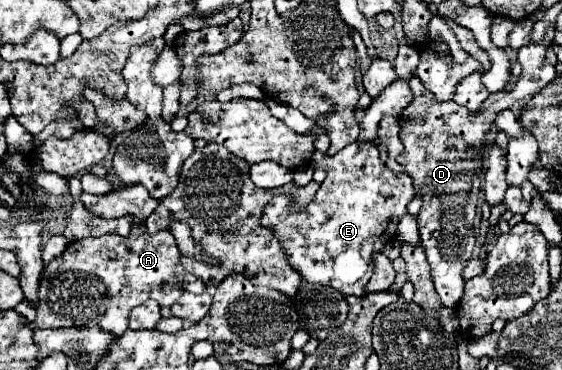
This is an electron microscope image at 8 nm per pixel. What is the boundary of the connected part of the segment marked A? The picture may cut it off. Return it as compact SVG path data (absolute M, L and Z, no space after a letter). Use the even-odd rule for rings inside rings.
M134 225L128 237L102 235L96 239L82 239L70 243L70 247L54 257L44 269L44 279L40 283L40 305L36 309L36 325L42 329L56 327L102 327L114 335L122 335L128 329L128 315L136 305L148 299L158 299L162 307L170 307L182 293L184 277L180 251L170 231L148 233L144 225Z

